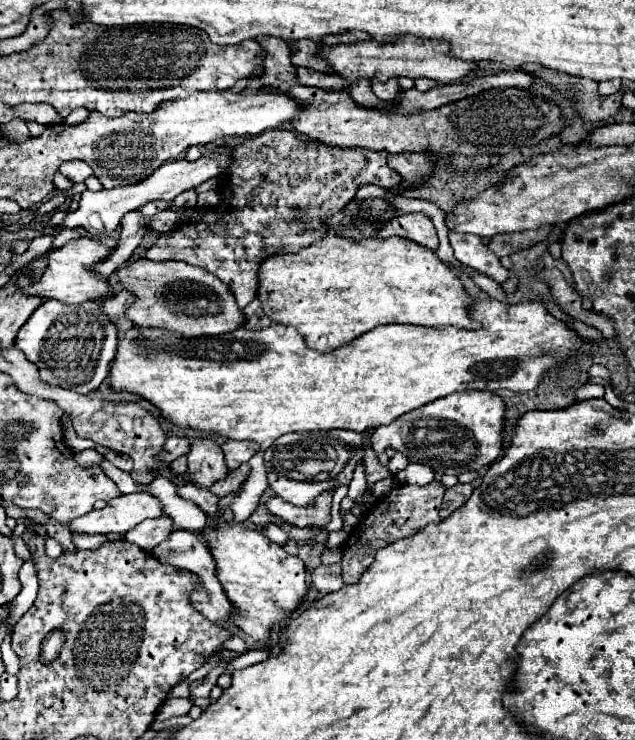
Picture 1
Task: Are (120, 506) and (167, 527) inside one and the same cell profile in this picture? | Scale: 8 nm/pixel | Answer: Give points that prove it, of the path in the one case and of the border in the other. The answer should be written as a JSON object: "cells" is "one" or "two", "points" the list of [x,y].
{"cells":"two","points":[[124,537],[131,529],[133,529],[133,527],[140,525],[143,521],[146,521],[150,518],[161,517],[161,515],[164,514]]}

